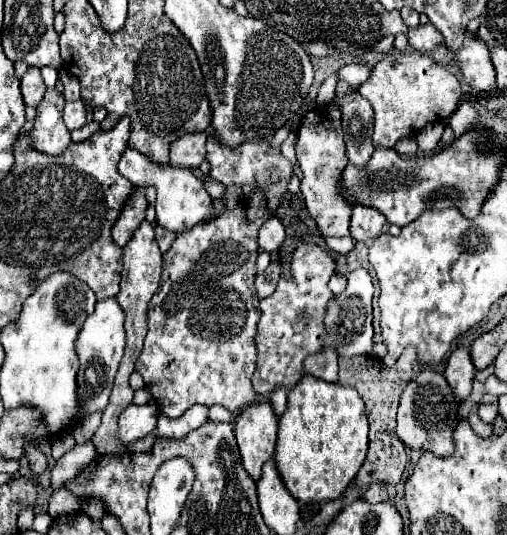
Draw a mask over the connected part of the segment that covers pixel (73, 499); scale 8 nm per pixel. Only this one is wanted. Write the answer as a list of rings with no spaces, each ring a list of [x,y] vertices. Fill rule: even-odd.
[[[59,489],[51,497],[51,517],[59,517],[65,513],[73,513],[81,509],[81,499],[69,489]]]

